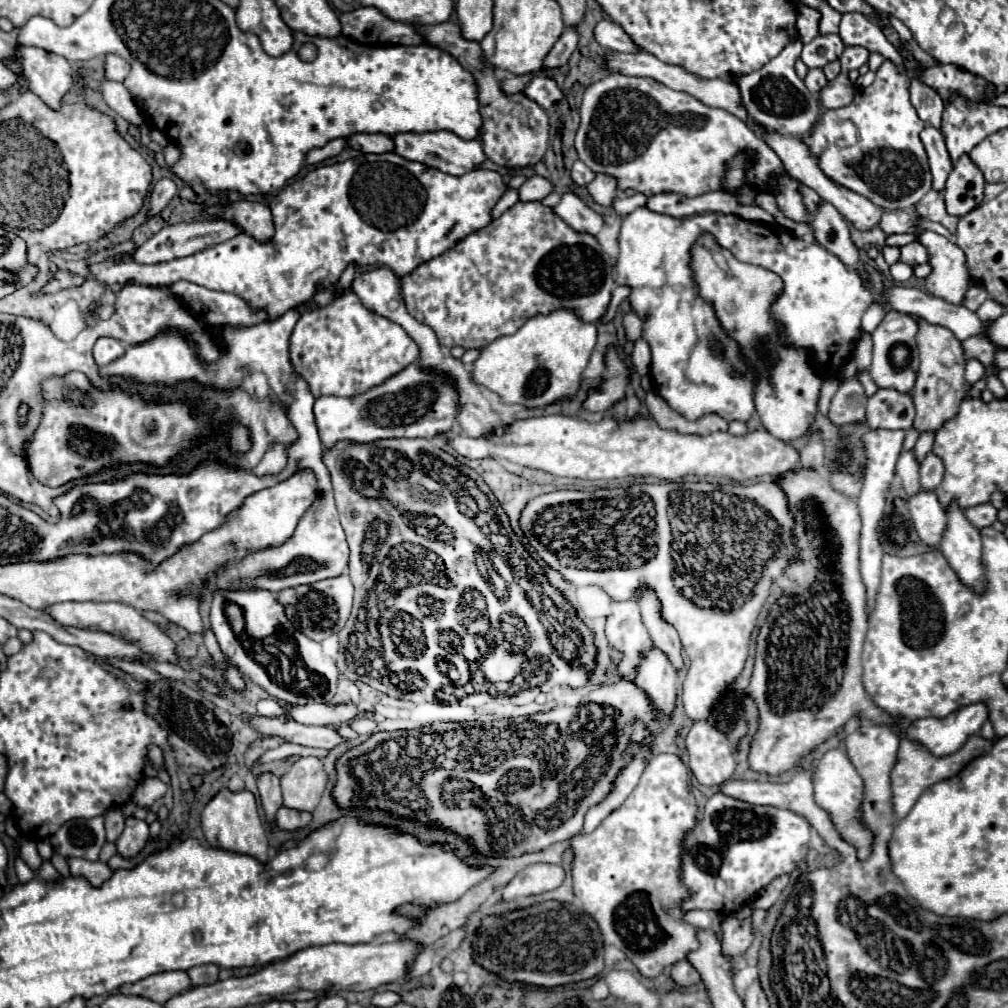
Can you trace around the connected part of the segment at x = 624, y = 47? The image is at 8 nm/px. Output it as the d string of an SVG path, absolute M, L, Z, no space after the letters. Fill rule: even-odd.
M603 19L597 23L595 39L599 45L611 51L619 51L619 53L641 53L643 51L641 47L637 47L637 43L633 43L633 39L623 31L623 27L619 23L613 23L611 19Z

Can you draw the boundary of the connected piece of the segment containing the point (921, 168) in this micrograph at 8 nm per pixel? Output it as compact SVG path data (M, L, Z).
M885 59L867 89L855 87L853 103L841 109L825 109L811 131L799 137L817 155L821 171L833 183L865 195L885 211L911 207L931 189L927 155L919 139L927 123L919 119L911 103L909 85L909 77L893 61Z

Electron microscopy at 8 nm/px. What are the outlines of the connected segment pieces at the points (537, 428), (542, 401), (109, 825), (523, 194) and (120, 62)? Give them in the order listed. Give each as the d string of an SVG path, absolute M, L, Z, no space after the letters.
M541 415L533 419L515 421L509 425L509 431L497 439L497 435L489 435L489 439L469 439L467 435L451 435L445 437L447 443L457 451L457 455L467 459L485 459L485 457L499 457L507 459L511 463L517 463L521 467L541 469L557 477L581 477L581 479L623 479L623 477L637 477L637 475L653 475L665 481L675 481L683 475L701 475L701 477L731 477L735 481L747 481L759 475L781 475L789 471L797 459L799 453L769 435L767 431L751 431L745 437L733 437L731 433L717 431L707 437L699 435L681 435L677 431L665 431L655 425L653 419L633 419L633 421L615 421L611 417L603 417L599 421L583 421L577 417L563 417L563 415Z
M557 309L549 315L535 315L513 335L495 339L491 345L481 349L481 355L473 363L471 377L475 383L485 385L489 391L497 393L503 403L519 403L529 409L545 409L551 403L575 399L581 389L581 373L589 363L589 355L595 347L597 329L593 323L583 323L569 309Z
M113 807L105 813L105 829L107 829L107 841L115 841L121 831L123 831L123 823L125 823L125 817L121 813L119 807Z
M539 175L529 177L521 187L519 187L519 201L541 201L551 193L551 181Z
M107 55L105 57L105 77L109 81L123 81L127 77L129 71L129 63L117 55Z

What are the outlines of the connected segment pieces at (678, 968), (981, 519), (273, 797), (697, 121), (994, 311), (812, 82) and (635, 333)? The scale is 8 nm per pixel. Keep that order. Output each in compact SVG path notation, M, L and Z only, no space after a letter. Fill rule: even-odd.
M679 961L673 965L671 969L671 979L677 983L677 985L683 985L683 987L691 987L691 985L697 985L701 981L699 973L687 963L687 961Z
M983 503L983 505L965 509L965 517L973 523L973 527L983 529L983 527L989 527L997 519L997 509L993 509L991 503Z
M261 773L261 775L257 775L257 787L261 793L261 805L265 807L267 819L271 823L275 823L275 811L283 805L279 777L275 777L273 773Z
M611 73L585 89L581 103L581 127L575 137L575 149L579 159L591 171L613 175L617 179L619 193L633 189L647 197L663 191L675 191L685 197L697 197L709 191L719 191L723 189L721 177L725 171L725 163L737 151L745 149L757 153L757 161L747 173L749 185L753 185L757 191L767 191L771 187L771 173L783 169L783 163L781 159L777 159L777 155L773 155L773 149L767 143L763 143L761 137L757 137L753 129L747 127L747 123L741 123L741 119L729 115L729 111L709 107L699 99L693 99L689 93L673 91L651 77L631 77L621 73Z
M987 299L979 309L977 309L977 315L981 315L981 321L983 323L991 323L993 319L997 319L997 315L1003 315L1005 309L997 303L997 301L991 301Z
M809 69L803 81L805 81L807 89L809 89L813 95L817 95L817 93L821 91L821 87L827 83L827 79L825 79L825 75L823 75L823 69Z
M627 313L623 317L623 327L625 327L625 337L627 341L637 341L641 339L641 319L635 313Z

